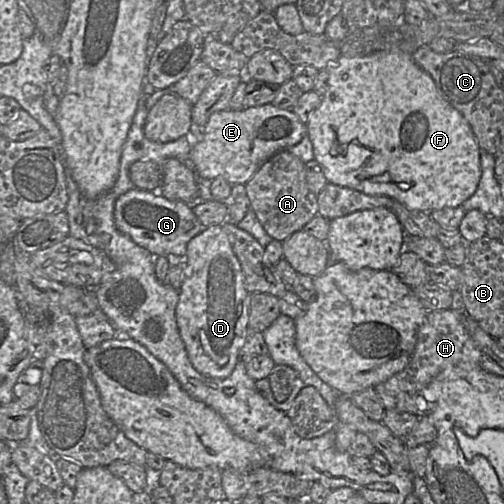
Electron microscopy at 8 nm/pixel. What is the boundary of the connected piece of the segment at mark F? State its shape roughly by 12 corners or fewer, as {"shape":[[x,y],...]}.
{"shape":[[411,54],[340,57],[307,135],[329,183],[460,206],[477,139]]}

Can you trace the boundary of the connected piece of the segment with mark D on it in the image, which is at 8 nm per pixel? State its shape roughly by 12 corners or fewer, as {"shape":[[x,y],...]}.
{"shape":[[221,225],[188,242],[176,321],[199,373],[224,379],[249,295]]}

